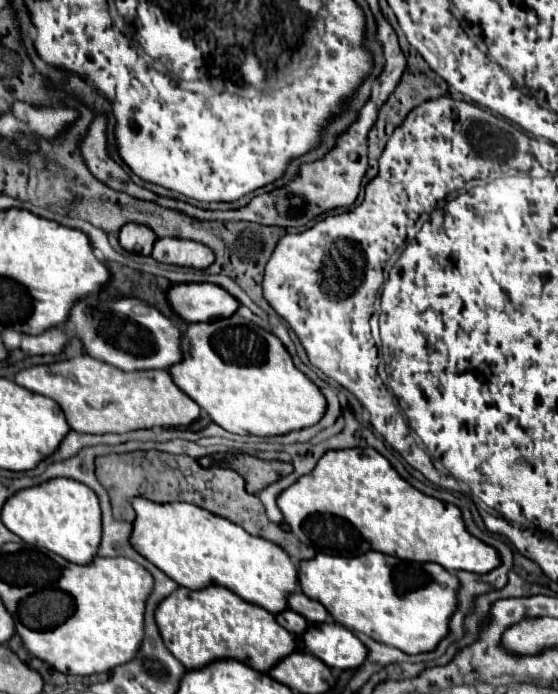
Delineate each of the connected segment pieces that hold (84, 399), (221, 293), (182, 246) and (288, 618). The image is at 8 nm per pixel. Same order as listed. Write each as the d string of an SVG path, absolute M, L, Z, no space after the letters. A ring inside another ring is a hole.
M87 354L25 368L15 374L15 382L31 392L53 398L63 408L71 430L87 434L121 434L137 428L187 426L197 420L201 412L201 408L171 382L167 370L123 372Z
M173 284L167 290L171 310L185 322L211 322L229 318L239 302L215 284Z
M179 238L155 240L151 256L163 264L175 264L175 266L197 268L197 270L209 268L215 260L213 252L207 246L191 240L179 240Z
M283 610L279 614L275 614L275 620L285 628L289 630L291 634L303 634L303 628L307 628L307 620L303 616L299 616L297 612L293 610Z

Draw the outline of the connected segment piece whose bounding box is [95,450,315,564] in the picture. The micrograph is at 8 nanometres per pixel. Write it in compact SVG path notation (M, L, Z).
M135 450L135 452L125 452L125 454L97 456L95 474L111 498L113 516L117 520L131 522L135 518L133 508L131 508L133 496L145 496L147 500L153 500L153 502L189 502L189 504L195 504L199 508L213 512L215 516L223 516L233 524L239 524L253 536L265 538L281 546L295 564L315 556L315 550L311 546L299 542L293 534L285 532L279 524L271 522L265 516L263 504L259 502L259 498L255 498L253 494L247 494L243 478L233 470L201 468L193 458L173 456L173 454L159 452L159 450L147 450L147 452Z

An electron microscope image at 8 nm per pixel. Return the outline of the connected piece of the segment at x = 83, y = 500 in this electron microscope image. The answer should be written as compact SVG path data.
M51 478L39 486L19 490L5 502L1 520L27 544L47 548L73 564L89 564L101 540L101 510L95 492L69 478Z

